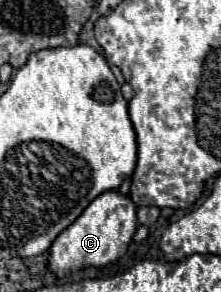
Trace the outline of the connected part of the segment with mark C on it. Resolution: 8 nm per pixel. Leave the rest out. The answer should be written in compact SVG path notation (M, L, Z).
M104 191L102 195L98 195L82 211L82 215L70 227L66 227L52 243L50 269L56 275L64 275L68 271L76 271L90 265L108 265L120 259L126 253L128 243L136 233L136 227L138 227L136 211L138 207L130 199L130 195L122 195L118 191Z

